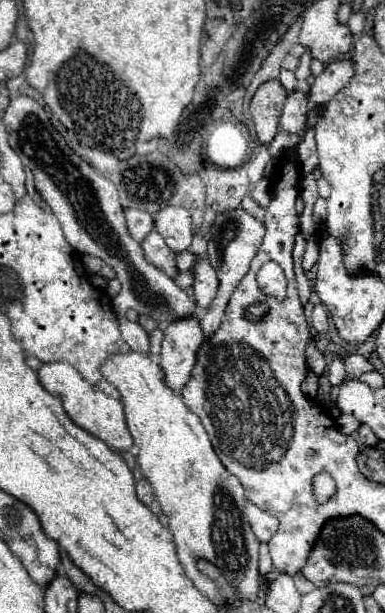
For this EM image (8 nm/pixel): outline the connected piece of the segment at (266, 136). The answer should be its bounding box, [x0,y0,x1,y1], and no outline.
[251,80,287,146]

